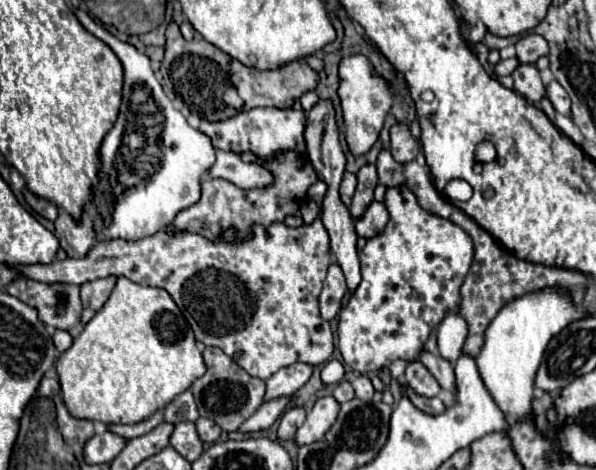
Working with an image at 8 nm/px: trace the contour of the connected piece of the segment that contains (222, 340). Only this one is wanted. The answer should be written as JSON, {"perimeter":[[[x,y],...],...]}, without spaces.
{"perimeter":[[[317,217],[311,225],[301,225],[291,229],[283,223],[273,223],[269,227],[253,227],[253,237],[243,243],[233,243],[229,239],[221,239],[217,243],[197,235],[197,233],[175,233],[167,235],[159,231],[141,241],[129,243],[123,239],[115,241],[99,241],[83,259],[63,259],[53,261],[49,265],[19,265],[17,269],[25,273],[25,277],[41,281],[41,283],[75,283],[81,285],[85,281],[93,281],[99,277],[125,275],[133,283],[151,285],[165,289],[177,307],[183,311],[189,321],[195,339],[203,345],[219,347],[225,355],[233,357],[239,367],[243,367],[249,375],[259,379],[269,379],[283,367],[289,367],[297,361],[319,365],[329,361],[333,353],[333,333],[329,321],[319,315],[319,291],[323,287],[323,279],[327,275],[327,267],[331,265],[331,249],[329,235],[323,227],[321,217]]]}

